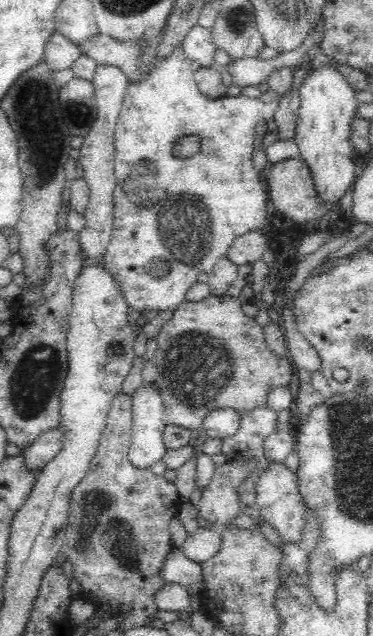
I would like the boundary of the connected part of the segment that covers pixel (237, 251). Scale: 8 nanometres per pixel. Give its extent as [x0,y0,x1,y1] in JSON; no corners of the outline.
[226,228,266,267]

